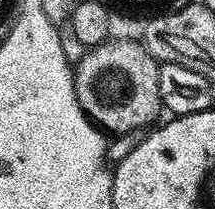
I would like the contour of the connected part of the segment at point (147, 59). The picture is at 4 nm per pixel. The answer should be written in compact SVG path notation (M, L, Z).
M110 39L82 54L73 68L75 93L92 124L104 133L122 134L156 123L155 115L161 112L157 86L160 61L152 58L140 41Z

